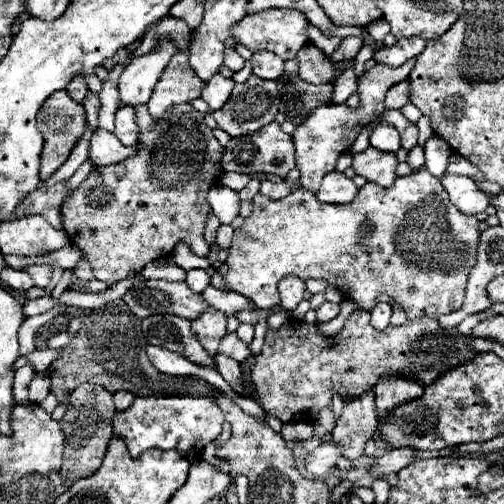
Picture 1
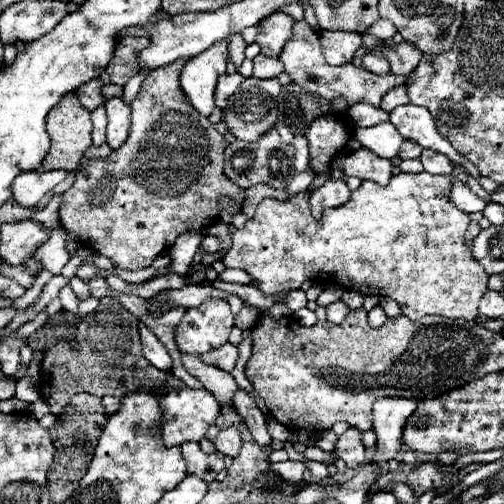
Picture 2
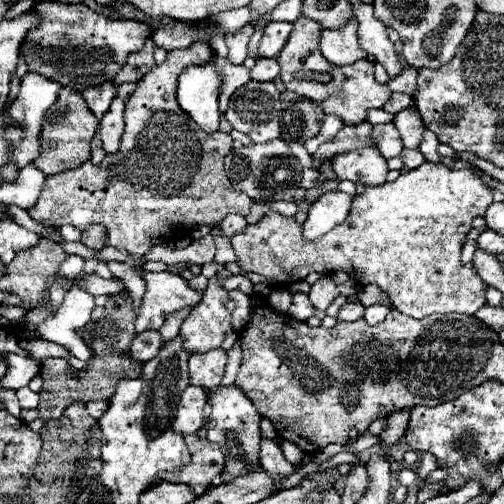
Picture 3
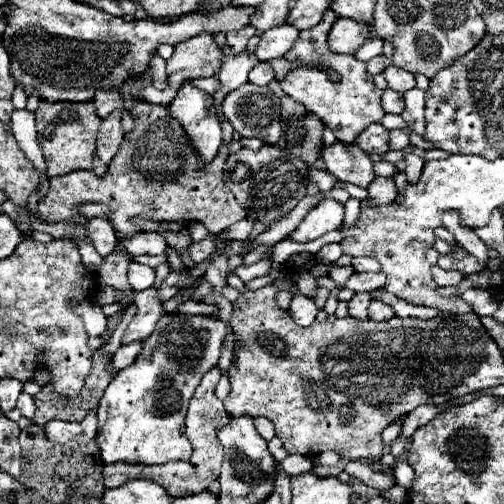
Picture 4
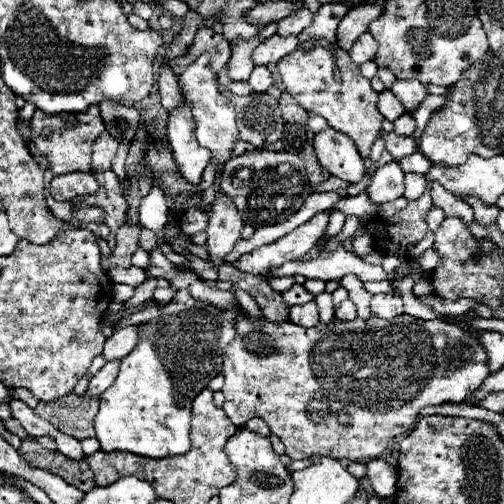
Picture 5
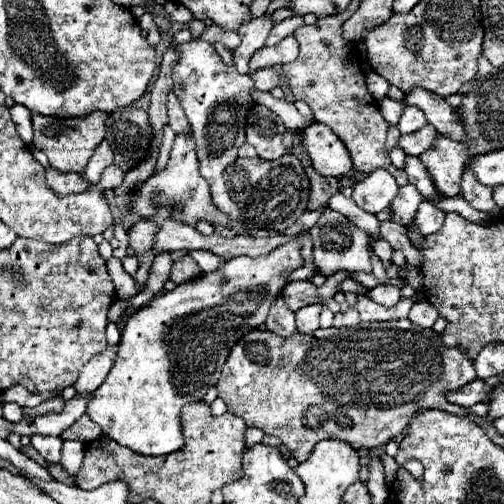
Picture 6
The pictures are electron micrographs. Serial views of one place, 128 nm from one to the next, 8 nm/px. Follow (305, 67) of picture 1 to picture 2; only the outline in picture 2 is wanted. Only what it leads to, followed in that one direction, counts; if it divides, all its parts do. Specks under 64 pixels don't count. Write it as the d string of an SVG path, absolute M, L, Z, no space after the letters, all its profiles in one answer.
M306 20L296 22L294 28L294 36L292 40L284 46L284 52L280 54L280 60L286 68L286 72L292 76L292 80L302 86L306 92L314 92L324 96L326 100L334 100L338 96L344 96L348 100L348 104L356 104L356 102L368 102L372 106L378 106L382 96L400 84L406 84L406 76L396 76L396 74L386 74L386 76L378 76L372 74L364 68L356 68L354 64L342 64L342 66L330 66L324 60L322 54L322 46L318 40L318 34L308 26Z

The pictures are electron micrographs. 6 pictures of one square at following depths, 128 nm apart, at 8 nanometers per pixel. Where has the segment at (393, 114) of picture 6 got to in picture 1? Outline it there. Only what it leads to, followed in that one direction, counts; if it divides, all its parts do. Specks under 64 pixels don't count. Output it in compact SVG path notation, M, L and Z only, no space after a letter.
M404 80L394 84L386 94L386 108L402 108L410 102L410 82Z

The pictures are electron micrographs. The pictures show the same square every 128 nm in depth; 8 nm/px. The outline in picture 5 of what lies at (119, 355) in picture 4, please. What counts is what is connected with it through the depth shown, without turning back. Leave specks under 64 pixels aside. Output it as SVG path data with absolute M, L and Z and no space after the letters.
M114 360L114 362L106 362L104 368L94 374L94 378L90 380L90 386L88 386L88 394L94 394L94 396L100 396L108 386L112 385L112 382L116 380L118 376L118 368L120 368L120 362L122 360Z

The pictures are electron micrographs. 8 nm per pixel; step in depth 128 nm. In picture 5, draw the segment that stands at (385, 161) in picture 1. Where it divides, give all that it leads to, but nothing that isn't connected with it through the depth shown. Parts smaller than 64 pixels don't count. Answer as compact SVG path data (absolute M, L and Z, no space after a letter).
M326 128L324 132L314 136L314 150L320 164L332 176L350 184L356 184L364 178L366 166L356 144L334 128Z

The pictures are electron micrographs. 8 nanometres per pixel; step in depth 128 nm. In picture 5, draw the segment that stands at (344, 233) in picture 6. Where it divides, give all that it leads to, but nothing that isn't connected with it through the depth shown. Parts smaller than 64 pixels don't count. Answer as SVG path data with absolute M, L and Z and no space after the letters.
M342 246L334 254L326 254L322 248L314 260L288 262L288 264L282 264L280 268L272 268L272 272L268 272L270 278L294 276L294 274L302 274L306 278L318 278L324 282L340 280L346 274L356 274L362 282L366 282L366 280L394 280L396 278L396 272L386 274L380 266L372 266L372 264L362 262L354 252L346 252Z

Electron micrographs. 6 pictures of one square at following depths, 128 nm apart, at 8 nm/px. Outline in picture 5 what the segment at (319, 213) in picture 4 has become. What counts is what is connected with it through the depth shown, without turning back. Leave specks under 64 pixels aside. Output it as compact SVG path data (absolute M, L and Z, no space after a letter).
M330 210L316 214L314 218L300 224L298 228L288 232L280 240L240 256L238 258L240 262L236 262L234 266L240 268L240 270L246 270L250 274L256 274L256 276L266 276L270 268L282 266L288 260L300 258L302 254L306 254L318 242L320 236L326 234L330 214L332 214Z

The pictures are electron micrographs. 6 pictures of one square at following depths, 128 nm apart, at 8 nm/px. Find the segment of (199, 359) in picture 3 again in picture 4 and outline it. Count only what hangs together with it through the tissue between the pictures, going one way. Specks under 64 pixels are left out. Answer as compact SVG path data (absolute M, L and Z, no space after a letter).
M212 366L202 376L202 380L200 380L200 384L194 390L194 396L190 400L190 408L186 414L186 432L188 432L188 440L194 446L190 460L168 462L168 464L156 466L156 468L132 468L132 464L110 464L110 466L104 466L104 486L116 488L116 486L122 486L130 480L142 478L142 480L150 480L150 482L160 484L162 488L172 492L174 498L204 492L210 486L210 482L220 476L220 466L222 466L222 458L224 458L222 444L220 444L220 440L216 440L216 428L228 424L228 412L224 410L224 404L214 396L214 388L216 388L220 376L222 376L220 366Z

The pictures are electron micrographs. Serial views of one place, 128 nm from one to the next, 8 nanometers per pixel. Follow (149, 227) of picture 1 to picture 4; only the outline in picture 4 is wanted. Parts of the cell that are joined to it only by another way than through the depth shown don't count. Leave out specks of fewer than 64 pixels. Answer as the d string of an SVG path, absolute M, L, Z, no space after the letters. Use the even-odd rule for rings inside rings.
M208 32L176 44L172 58L166 62L168 86L180 86L188 78L210 78L216 72L216 68L220 66L220 52L222 52L222 48L212 40L212 34L208 34ZM136 102L130 108L130 116L134 118L134 130L124 136L106 174L96 176L92 170L76 170L50 178L48 194L36 206L40 218L48 224L68 222L82 226L80 220L86 216L80 214L80 206L90 202L104 204L110 208L108 220L120 240L140 232L134 222L136 216L152 222L176 222L180 226L202 222L212 234L246 218L246 208L238 204L224 184L224 164L230 150L226 142L220 144L214 160L204 162L180 122L170 116L168 104Z

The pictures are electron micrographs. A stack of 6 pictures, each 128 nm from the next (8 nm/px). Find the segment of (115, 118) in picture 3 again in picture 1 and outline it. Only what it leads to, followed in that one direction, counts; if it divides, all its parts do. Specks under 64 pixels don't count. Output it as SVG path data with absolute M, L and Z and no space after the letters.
M120 106L120 108L118 108L118 112L116 112L114 136L116 136L124 146L134 146L134 144L138 144L140 132L138 132L134 108L128 108L128 106Z

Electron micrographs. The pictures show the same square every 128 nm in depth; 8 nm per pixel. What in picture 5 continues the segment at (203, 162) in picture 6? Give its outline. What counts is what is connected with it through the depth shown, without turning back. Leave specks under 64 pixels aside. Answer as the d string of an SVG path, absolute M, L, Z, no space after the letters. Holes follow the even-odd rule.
M202 54L196 60L196 64L188 66L188 70L184 70L180 74L180 82L184 84L184 90L182 90L184 100L192 104L192 114L196 120L196 138L198 138L200 146L210 148L212 156L218 160L218 164L224 164L230 158L234 142L240 136L238 136L238 128L236 128L234 108L232 108L230 100L226 100L222 96L222 92L218 92L216 74L208 68L208 54ZM220 190L216 194L216 200L212 204L212 212L210 212L210 224L206 228L208 234L208 252L210 252L210 260L214 266L222 266L224 258L232 252L236 240L240 238L240 228L242 228L242 218L236 210L236 206L232 204L232 200L228 200L228 196Z

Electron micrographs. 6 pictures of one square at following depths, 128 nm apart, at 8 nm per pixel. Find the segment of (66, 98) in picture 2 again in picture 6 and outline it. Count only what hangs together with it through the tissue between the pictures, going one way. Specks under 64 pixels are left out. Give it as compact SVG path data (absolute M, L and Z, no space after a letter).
M100 110L82 118L52 118L52 116L32 114L32 126L34 126L32 144L48 156L52 168L56 168L58 172L82 174L94 148L104 140L106 134L104 120L106 120L106 112Z

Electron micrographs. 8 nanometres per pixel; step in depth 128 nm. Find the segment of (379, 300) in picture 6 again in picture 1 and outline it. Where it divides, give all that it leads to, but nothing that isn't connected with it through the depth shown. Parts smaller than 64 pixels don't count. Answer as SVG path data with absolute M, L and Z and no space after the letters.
M376 304L376 308L372 310L372 326L376 330L384 330L388 324L390 324L390 314L392 314L392 308L390 304Z

